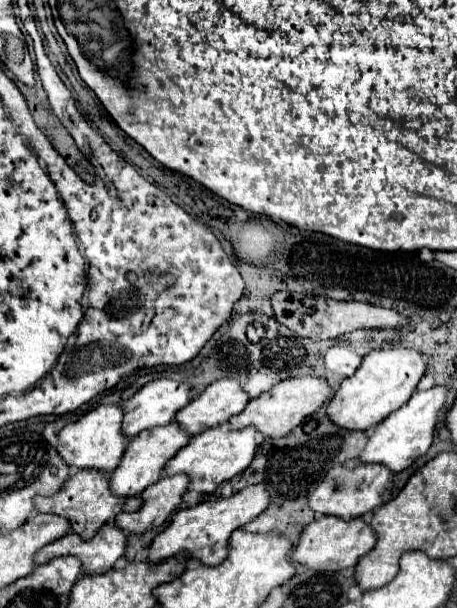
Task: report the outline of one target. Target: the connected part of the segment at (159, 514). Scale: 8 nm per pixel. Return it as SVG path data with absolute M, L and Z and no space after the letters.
M175 474L161 478L157 484L151 484L143 494L143 506L133 514L115 516L115 526L129 534L143 534L147 530L155 530L165 524L165 520L179 508L181 496L189 486L187 476Z

